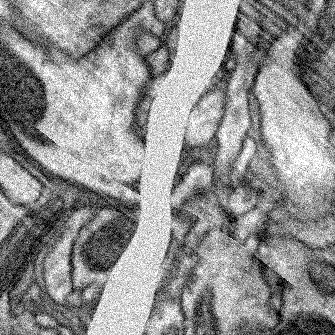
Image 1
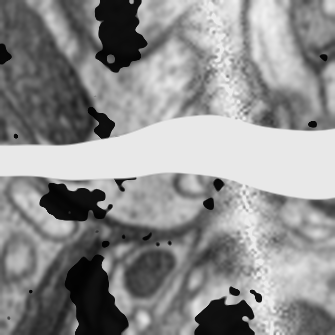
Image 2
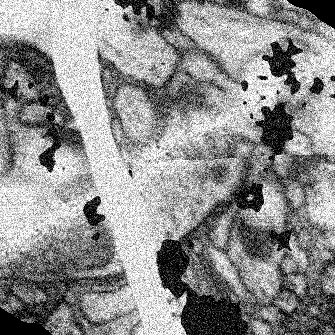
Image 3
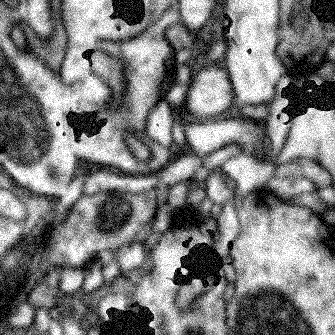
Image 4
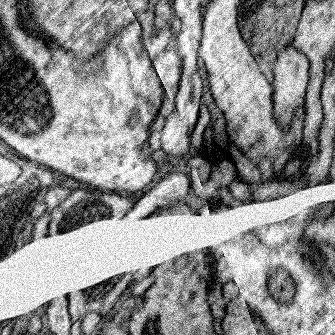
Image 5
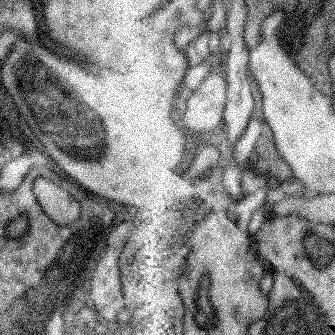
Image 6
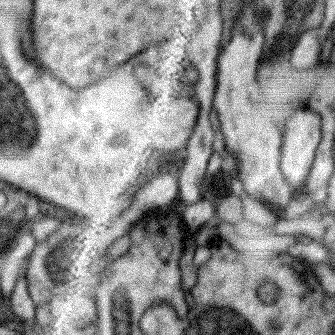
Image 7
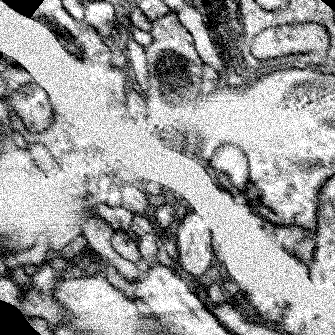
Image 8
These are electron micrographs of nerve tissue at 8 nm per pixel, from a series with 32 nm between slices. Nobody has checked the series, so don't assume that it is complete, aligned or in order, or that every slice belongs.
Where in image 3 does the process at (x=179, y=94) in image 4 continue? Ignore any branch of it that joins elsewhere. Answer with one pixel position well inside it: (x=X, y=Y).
(x=119, y=136)

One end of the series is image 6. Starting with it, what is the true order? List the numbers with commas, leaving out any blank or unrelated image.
6, 1, 5, 7, 2, 8, 3, 4

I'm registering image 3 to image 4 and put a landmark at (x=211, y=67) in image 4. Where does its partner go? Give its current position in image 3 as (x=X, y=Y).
(x=116, y=89)

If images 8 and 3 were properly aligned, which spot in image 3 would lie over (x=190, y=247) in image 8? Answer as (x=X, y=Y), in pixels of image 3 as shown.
(x=136, y=111)

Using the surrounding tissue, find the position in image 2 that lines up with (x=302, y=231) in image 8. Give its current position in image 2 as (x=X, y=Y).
(x=189, y=34)

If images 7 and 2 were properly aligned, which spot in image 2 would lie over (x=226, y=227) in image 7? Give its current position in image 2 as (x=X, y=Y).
(x=285, y=231)

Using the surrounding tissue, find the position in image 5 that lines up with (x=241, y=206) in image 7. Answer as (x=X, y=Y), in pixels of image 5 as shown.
(x=236, y=165)

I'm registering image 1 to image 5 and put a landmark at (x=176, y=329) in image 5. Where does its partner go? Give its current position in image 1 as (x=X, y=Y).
(x=232, y=308)

